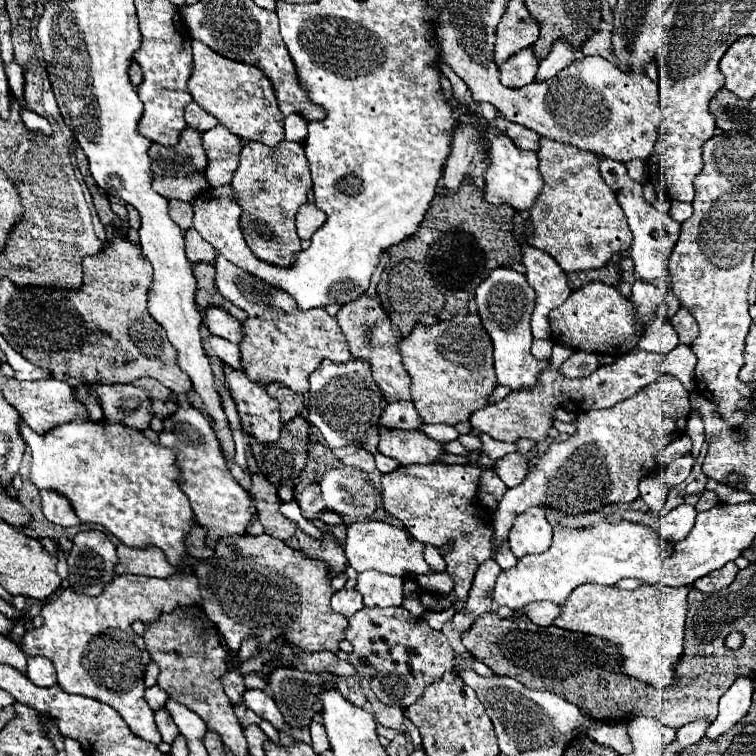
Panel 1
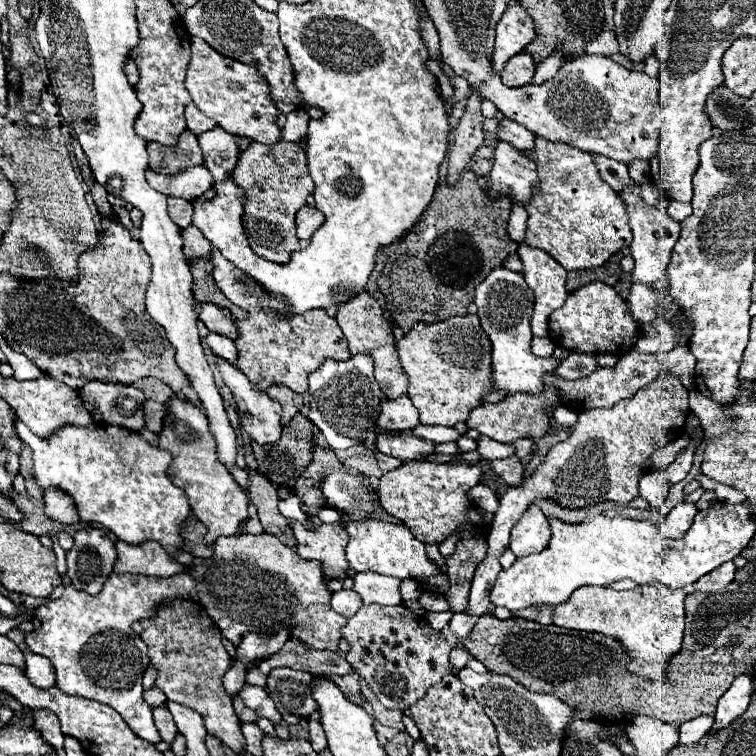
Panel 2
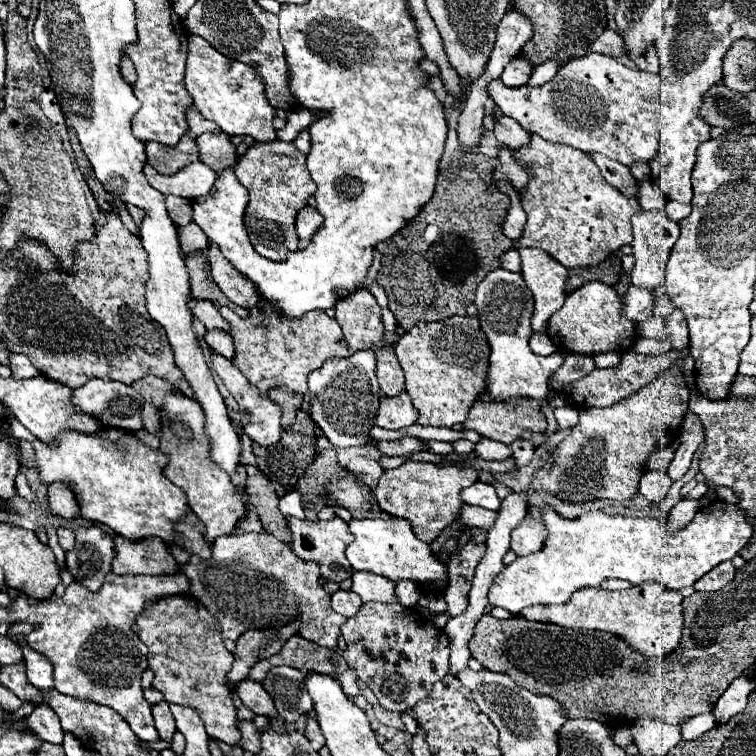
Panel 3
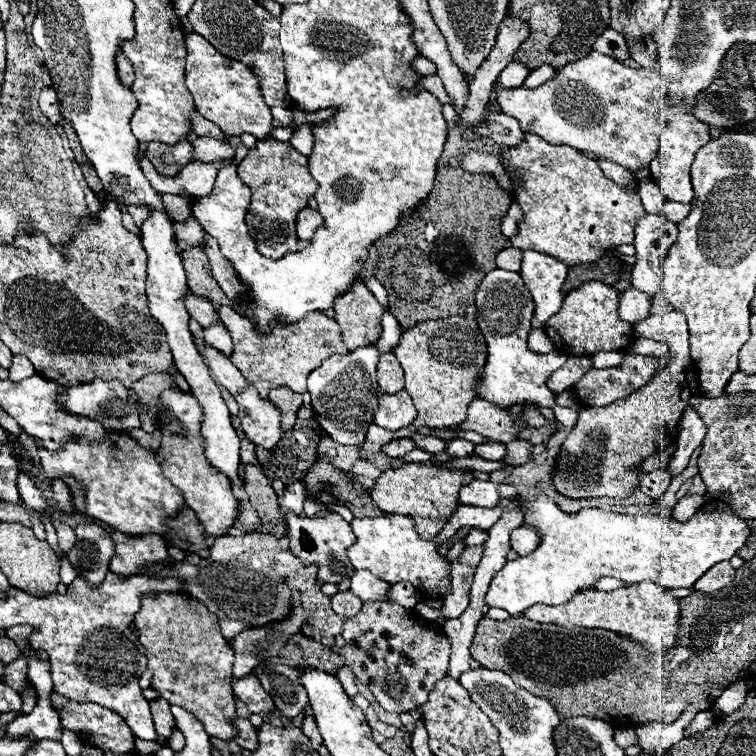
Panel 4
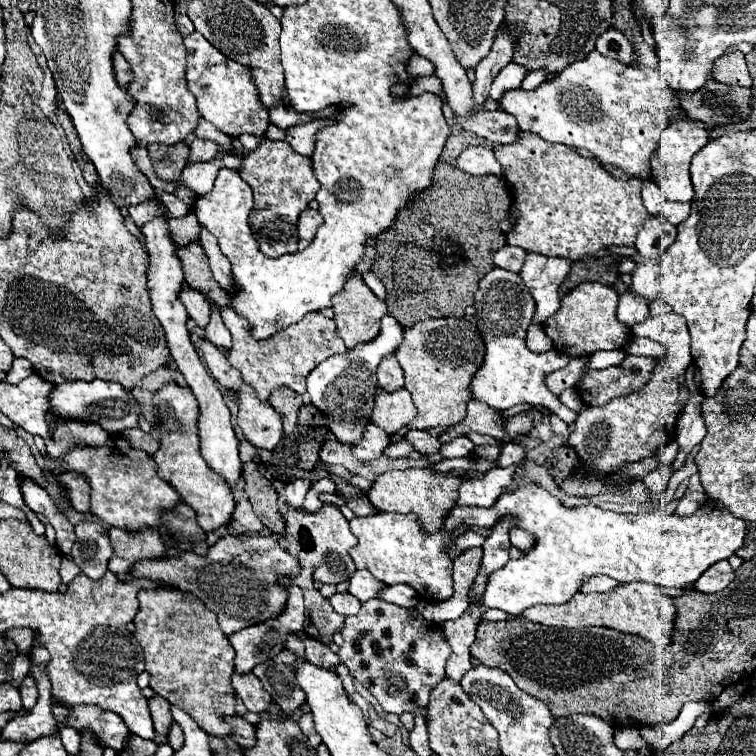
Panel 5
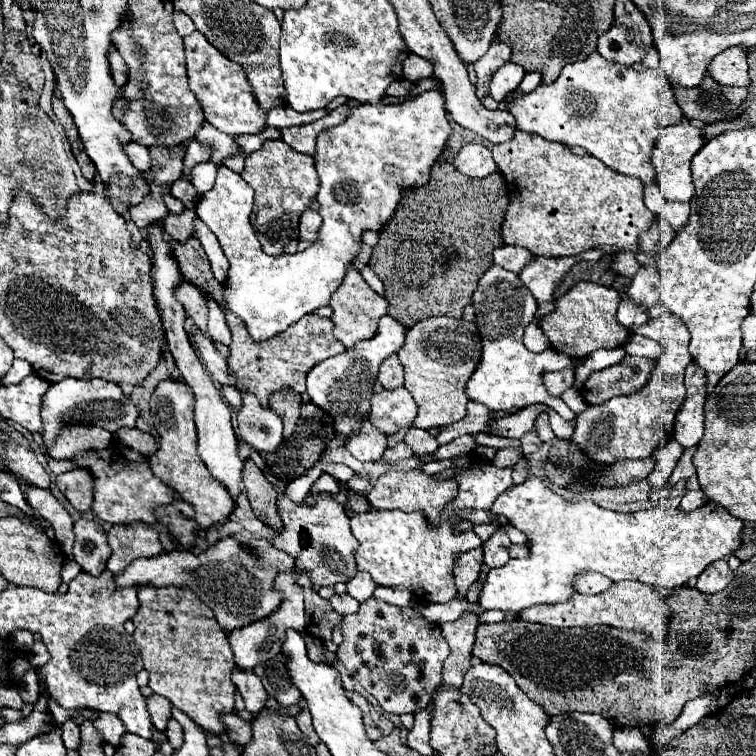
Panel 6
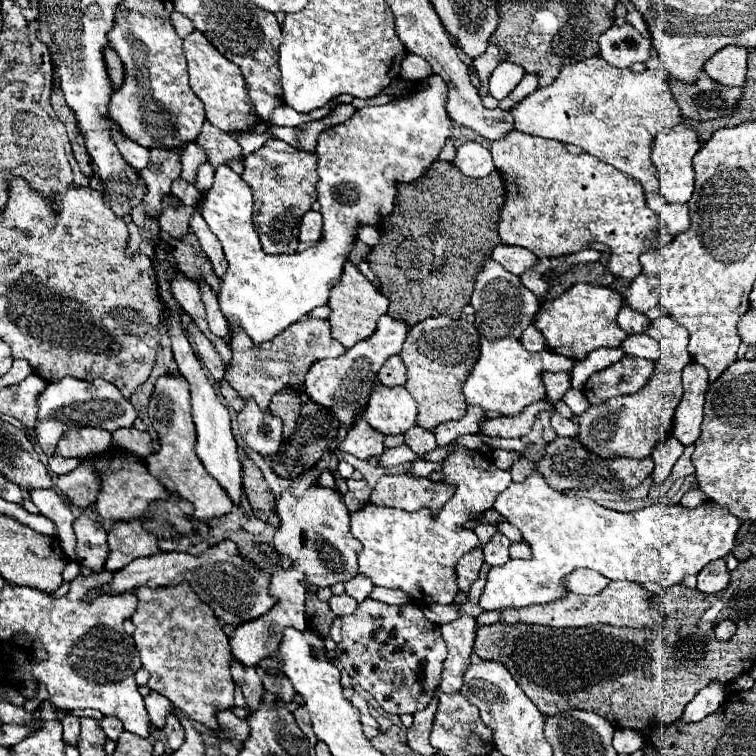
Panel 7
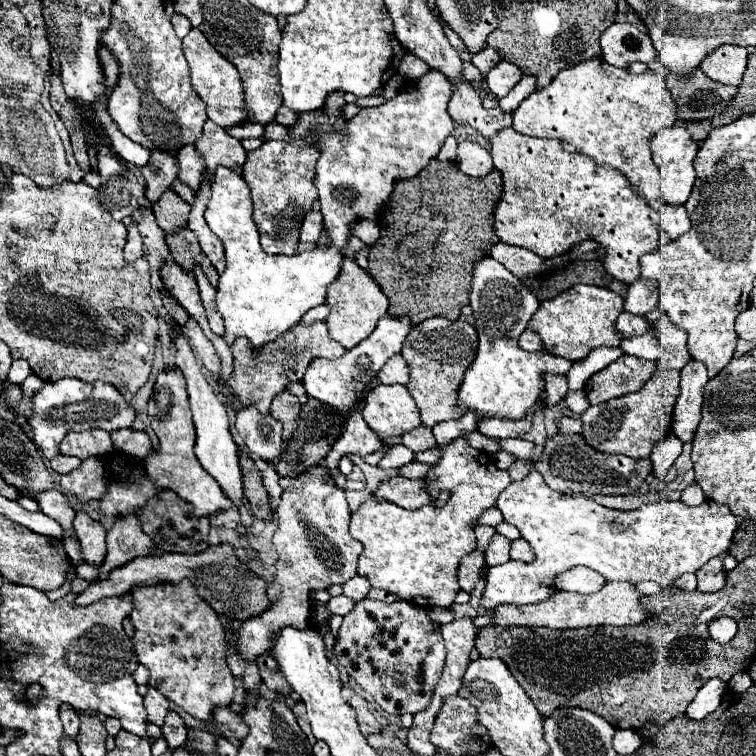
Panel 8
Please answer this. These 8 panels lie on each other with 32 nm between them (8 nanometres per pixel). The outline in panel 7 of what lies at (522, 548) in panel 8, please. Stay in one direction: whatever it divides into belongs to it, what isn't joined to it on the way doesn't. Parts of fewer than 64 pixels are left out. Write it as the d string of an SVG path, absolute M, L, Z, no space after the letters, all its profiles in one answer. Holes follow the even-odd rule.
M514 542L510 546L510 558L532 558L530 548L526 542Z

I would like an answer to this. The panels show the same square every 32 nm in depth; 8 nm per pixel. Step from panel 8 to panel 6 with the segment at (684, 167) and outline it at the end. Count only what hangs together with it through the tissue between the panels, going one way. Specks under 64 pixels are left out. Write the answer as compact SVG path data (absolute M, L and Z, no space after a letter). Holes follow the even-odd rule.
M680 122L672 128L662 130L662 134L660 134L660 138L656 140L656 146L654 146L652 162L656 166L658 182L660 182L660 188L664 190L666 200L670 200L670 202L690 202L690 198L694 196L690 160L702 146L704 146L702 132L696 126L692 126L690 122Z

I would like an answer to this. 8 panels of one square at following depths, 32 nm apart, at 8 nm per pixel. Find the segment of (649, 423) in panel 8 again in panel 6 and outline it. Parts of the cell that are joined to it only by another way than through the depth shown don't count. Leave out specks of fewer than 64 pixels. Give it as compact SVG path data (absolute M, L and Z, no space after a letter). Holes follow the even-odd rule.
M666 312L658 318L648 320L648 324L640 326L636 332L656 340L664 350L646 386L630 396L618 396L600 406L588 406L582 414L576 416L576 432L572 440L588 456L602 464L614 464L616 460L624 458L648 458L660 444L672 438L676 410L686 398L684 368L692 362L692 356L688 352L688 328L674 314Z

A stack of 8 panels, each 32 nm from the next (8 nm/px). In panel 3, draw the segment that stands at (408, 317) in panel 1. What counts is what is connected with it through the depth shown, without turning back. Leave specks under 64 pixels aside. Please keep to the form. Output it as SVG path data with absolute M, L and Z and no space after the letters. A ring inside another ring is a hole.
M446 168L444 172L438 174L436 190L434 190L432 198L428 200L428 204L424 204L424 210L420 210L420 212L416 214L416 218L412 218L392 240L380 242L380 244L376 246L376 248L380 250L380 254L382 254L382 268L380 268L378 276L376 276L376 280L378 280L378 284L386 290L388 302L390 302L390 312L396 316L396 320L398 320L398 324L400 324L402 330L410 330L410 328L412 328L416 322L420 322L420 320L434 322L434 320L444 320L444 318L450 318L450 316L466 314L466 308L474 302L474 292L476 292L478 284L484 280L484 276L486 276L490 270L494 270L494 268L498 266L498 256L512 248L512 240L506 238L504 232L502 232L502 222L504 222L504 218L506 218L506 214L508 214L508 208L510 208L510 198L508 198L500 188L496 188L494 182L492 182L492 184L484 182L484 180L480 178L480 174L474 172L474 170L458 168L456 172L452 172L452 168Z

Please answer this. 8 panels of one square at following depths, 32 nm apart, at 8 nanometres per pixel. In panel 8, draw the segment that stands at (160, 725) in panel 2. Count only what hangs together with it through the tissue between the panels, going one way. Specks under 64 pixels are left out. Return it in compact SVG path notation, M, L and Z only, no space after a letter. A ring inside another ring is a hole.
M148 684L148 692L144 696L144 708L146 708L146 714L148 714L148 720L156 726L162 726L164 722L164 716L166 712L170 710L170 704L166 702L166 698Z

